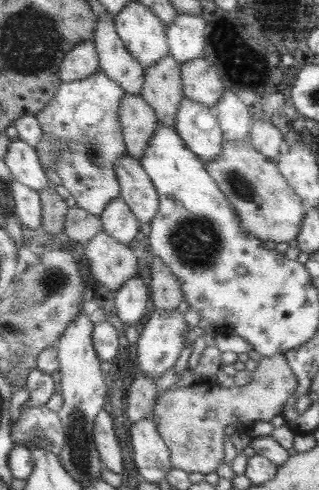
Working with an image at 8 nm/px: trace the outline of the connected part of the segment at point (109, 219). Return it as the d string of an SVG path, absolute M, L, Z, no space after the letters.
M123 198L110 201L100 218L102 229L125 245L129 245L139 233L141 222Z

